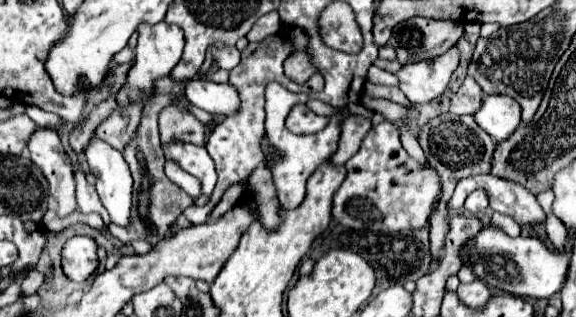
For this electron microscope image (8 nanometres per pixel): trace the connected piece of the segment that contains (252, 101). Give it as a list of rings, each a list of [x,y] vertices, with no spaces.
[[[271,35],[269,39],[265,39],[265,43],[253,43],[247,47],[247,51],[251,49],[251,53],[243,53],[241,57],[241,63],[231,69],[229,73],[229,83],[233,83],[239,91],[239,97],[241,97],[241,111],[237,117],[229,117],[229,119],[221,119],[215,123],[213,131],[209,133],[207,137],[207,151],[211,155],[211,159],[215,161],[217,165],[217,185],[211,193],[211,199],[205,207],[189,207],[183,211],[183,215],[193,223],[193,225],[201,225],[201,223],[207,223],[209,219],[209,213],[215,209],[215,205],[221,201],[223,193],[231,187],[231,185],[237,185],[237,183],[243,183],[245,179],[251,177],[253,169],[257,165],[261,165],[261,139],[265,135],[265,127],[263,127],[263,119],[265,119],[265,113],[263,113],[263,103],[265,103],[265,87],[271,83],[271,81],[277,81],[281,83],[285,89],[293,91],[293,93],[317,93],[323,89],[323,77],[317,73],[317,75],[311,75],[307,83],[303,85],[297,85],[295,81],[287,79],[285,73],[283,73],[283,61],[287,59],[287,55],[293,51],[291,43],[285,41],[283,37],[279,35]]]

